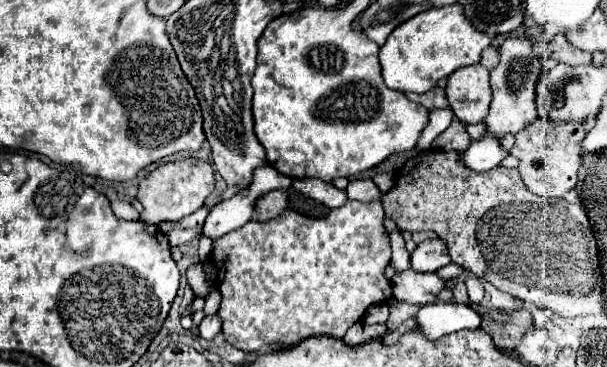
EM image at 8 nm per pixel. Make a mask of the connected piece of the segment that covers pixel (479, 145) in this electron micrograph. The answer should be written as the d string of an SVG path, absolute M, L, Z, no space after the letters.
M482 137L474 141L464 151L464 163L474 171L490 171L492 167L500 165L502 159L508 155L508 151L502 147L498 137Z

